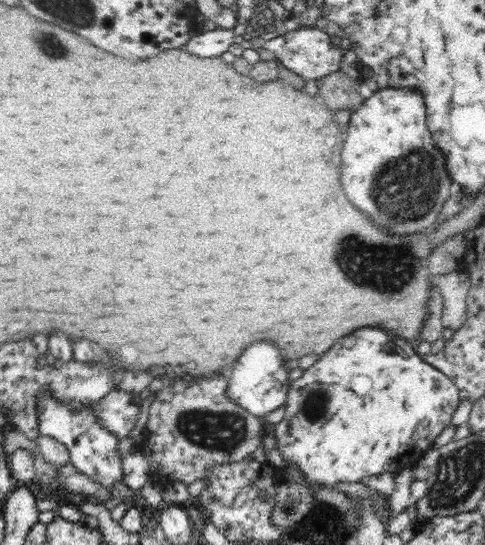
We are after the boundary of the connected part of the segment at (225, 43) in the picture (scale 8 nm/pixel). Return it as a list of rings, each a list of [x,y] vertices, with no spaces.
[[[215,28],[208,31],[199,31],[188,38],[188,42],[182,46],[195,57],[220,57],[230,48],[230,44],[238,38],[233,29]]]

